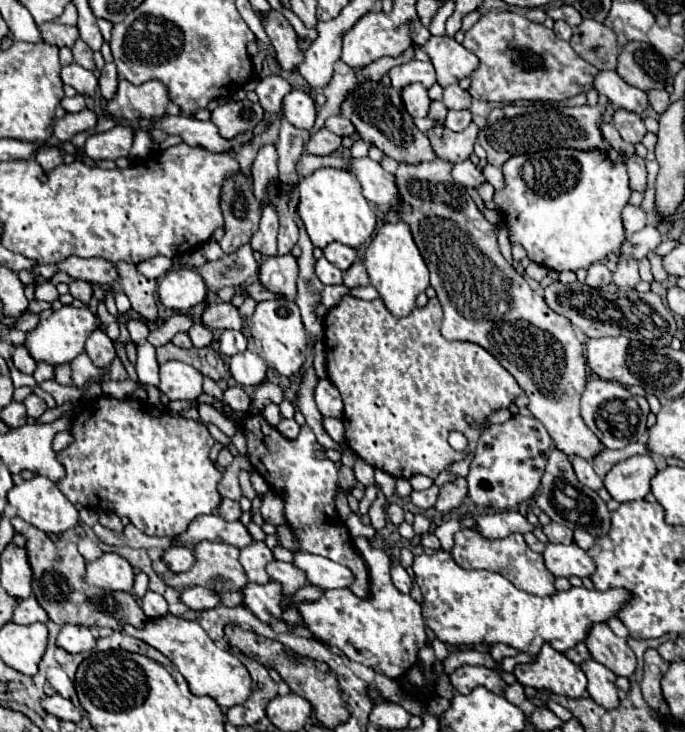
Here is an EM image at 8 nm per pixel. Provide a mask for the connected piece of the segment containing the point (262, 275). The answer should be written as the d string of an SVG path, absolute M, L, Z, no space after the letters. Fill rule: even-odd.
M276 255L268 257L260 263L258 279L264 289L282 295L286 299L296 299L296 279L298 279L298 263L294 255Z

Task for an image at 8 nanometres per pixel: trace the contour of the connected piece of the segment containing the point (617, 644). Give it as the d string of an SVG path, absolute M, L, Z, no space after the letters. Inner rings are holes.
M594 623L584 643L592 659L606 665L614 675L628 677L636 669L636 655L632 655L626 639L616 637L606 623Z

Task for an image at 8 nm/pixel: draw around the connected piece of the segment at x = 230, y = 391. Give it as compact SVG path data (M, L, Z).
M228 387L224 391L224 401L230 405L232 411L248 411L250 409L250 397L244 393L242 387Z

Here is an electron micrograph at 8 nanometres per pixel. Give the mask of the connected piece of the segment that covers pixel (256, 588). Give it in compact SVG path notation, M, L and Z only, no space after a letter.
M248 583L242 589L242 605L250 609L260 621L280 621L280 603L284 595L280 595L280 583Z

